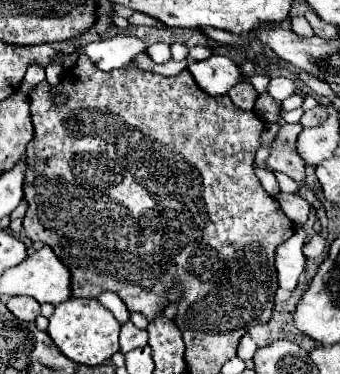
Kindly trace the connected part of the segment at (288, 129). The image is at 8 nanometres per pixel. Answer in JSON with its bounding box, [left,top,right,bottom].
[266,124,306,188]

